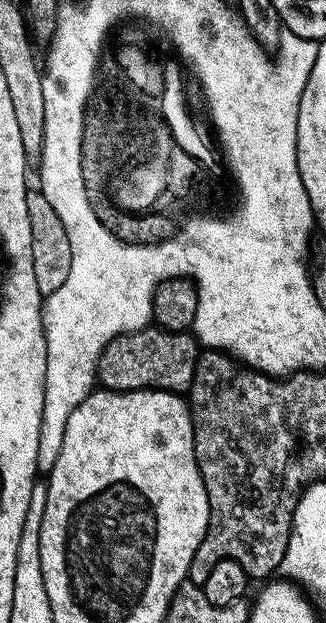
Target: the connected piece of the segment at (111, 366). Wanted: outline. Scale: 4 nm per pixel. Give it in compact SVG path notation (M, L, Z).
M146 325L143 330L120 334L103 348L97 365L97 380L107 390L169 390L184 395L195 376L199 343L192 333L163 330Z

